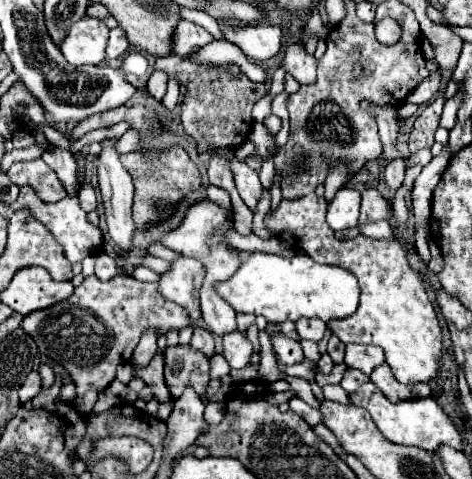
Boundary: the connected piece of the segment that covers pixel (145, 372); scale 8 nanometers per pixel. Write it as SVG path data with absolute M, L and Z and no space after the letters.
M161 351L153 357L151 365L147 365L145 369L139 369L137 375L151 387L155 399L159 403L167 403L167 401L173 401L169 389L167 389L167 383L165 383L165 377L163 377L163 355Z

